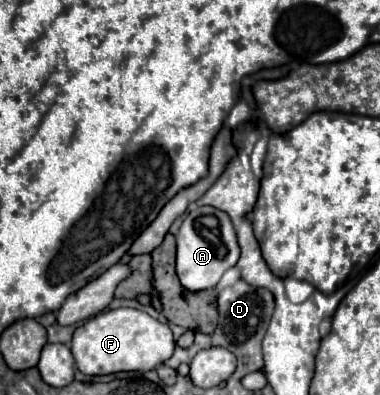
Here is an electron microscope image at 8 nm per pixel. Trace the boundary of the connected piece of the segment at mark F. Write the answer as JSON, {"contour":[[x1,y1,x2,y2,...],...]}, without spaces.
{"contour":[[117,308,105,310,81,324,71,340,71,352,77,358,77,368,83,374,113,374,113,372,147,372,171,358,175,348,173,334,167,324,151,318,143,310]]}

